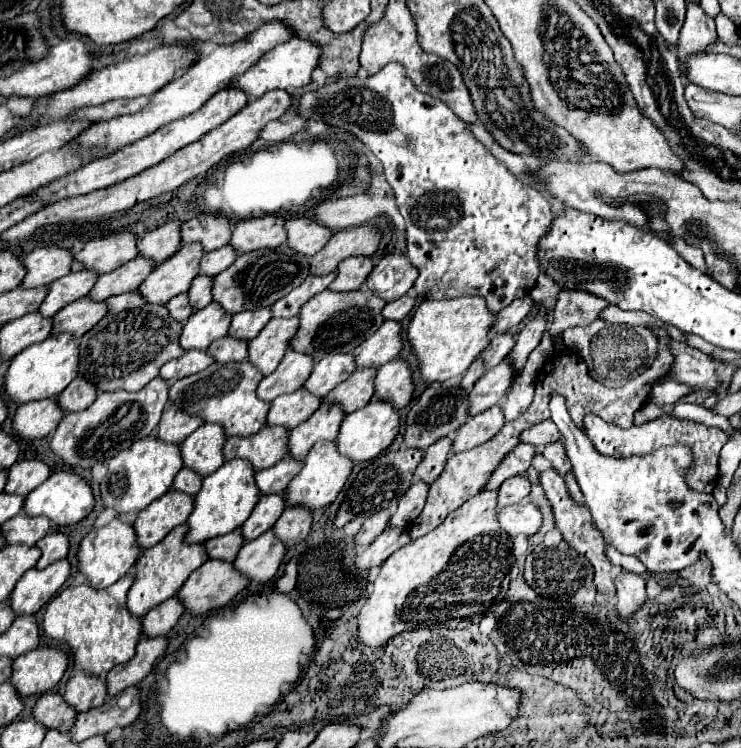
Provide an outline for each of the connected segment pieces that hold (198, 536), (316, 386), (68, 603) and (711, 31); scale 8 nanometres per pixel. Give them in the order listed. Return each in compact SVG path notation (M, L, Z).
M235 458L231 462L225 462L219 470L215 470L207 478L203 478L203 486L195 494L195 508L187 520L189 530L183 540L187 544L203 544L209 538L223 536L239 528L249 518L251 510L259 500L259 490L255 488L253 474L255 470L251 468L251 464L247 464L247 460Z
M339 354L339 356L325 356L321 362L313 366L313 372L309 380L303 384L307 392L313 396L325 396L331 392L337 384L347 380L347 376L355 370L355 360L351 354Z
M125 574L115 584L99 592L93 592L93 588L85 588L85 584L61 590L47 604L41 624L43 638L67 646L75 666L79 666L89 676L105 676L115 664L131 660L135 646L141 638L141 620L131 616L125 606L131 582L133 576Z
M689 4L676 48L682 73L685 60L691 56L707 54L707 48L713 46L715 40L715 22L701 10L699 4Z

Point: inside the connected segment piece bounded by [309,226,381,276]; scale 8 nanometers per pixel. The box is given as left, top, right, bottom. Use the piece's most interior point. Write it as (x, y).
(362, 241)

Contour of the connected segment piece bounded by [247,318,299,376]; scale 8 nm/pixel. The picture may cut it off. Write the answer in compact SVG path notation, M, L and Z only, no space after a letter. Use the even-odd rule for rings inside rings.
M271 318L267 326L249 342L249 362L261 370L263 376L271 374L283 354L287 352L287 340L297 328L297 318Z

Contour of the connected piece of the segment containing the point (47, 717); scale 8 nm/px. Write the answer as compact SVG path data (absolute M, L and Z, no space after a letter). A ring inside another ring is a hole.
M47 692L35 702L31 716L39 720L39 724L43 724L47 730L55 728L59 732L69 732L77 712L71 706L67 706L59 694Z

